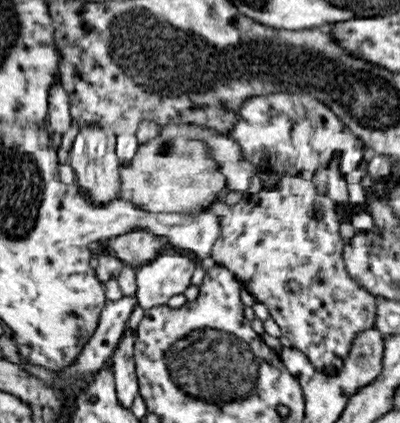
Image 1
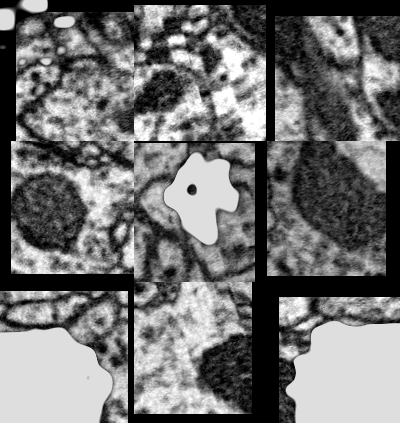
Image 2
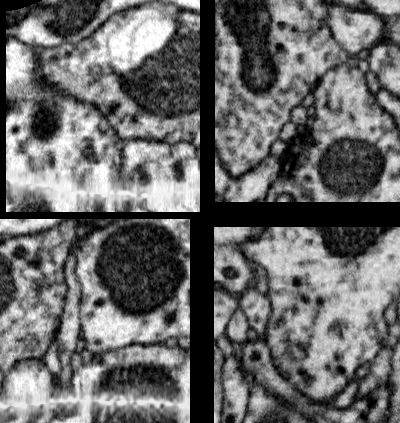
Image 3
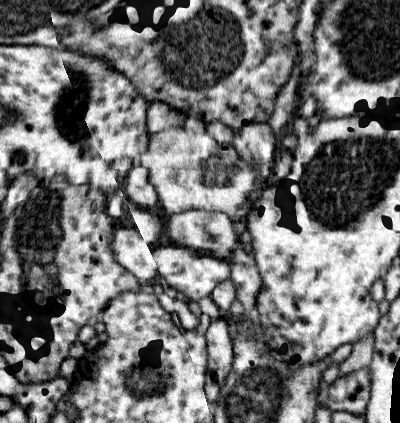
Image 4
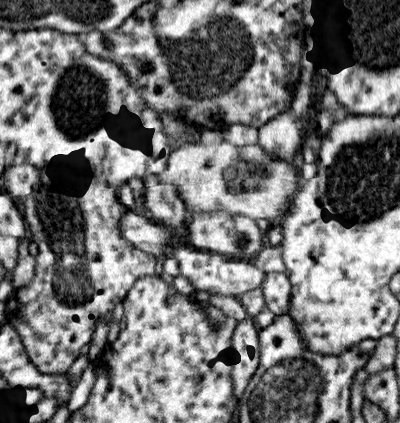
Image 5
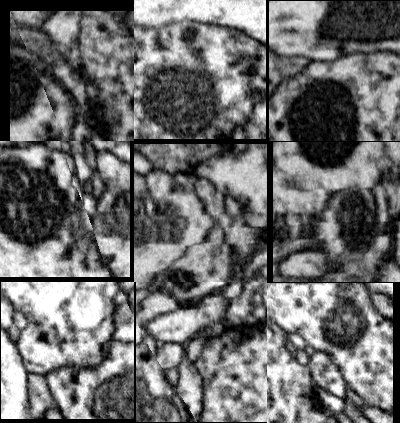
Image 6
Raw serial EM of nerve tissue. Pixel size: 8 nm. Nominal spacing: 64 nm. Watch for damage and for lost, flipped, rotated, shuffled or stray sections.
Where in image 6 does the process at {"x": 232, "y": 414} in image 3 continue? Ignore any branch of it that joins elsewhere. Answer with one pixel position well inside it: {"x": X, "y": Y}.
{"x": 190, "y": 390}

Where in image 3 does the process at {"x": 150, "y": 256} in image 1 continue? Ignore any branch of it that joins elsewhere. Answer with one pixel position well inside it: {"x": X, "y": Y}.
{"x": 226, "y": 265}

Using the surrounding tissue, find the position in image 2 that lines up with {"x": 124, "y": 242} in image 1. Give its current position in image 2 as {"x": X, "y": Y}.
{"x": 172, "y": 278}

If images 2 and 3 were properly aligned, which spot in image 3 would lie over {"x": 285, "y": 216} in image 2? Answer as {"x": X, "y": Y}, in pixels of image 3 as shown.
{"x": 185, "y": 131}

